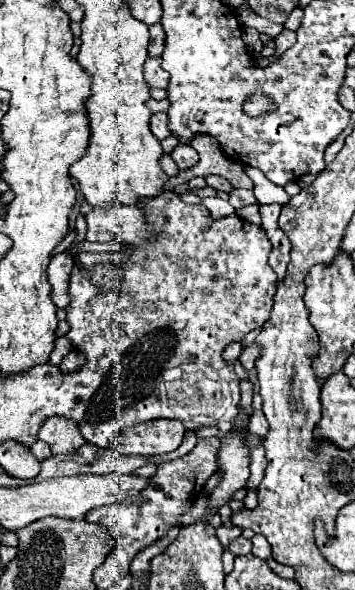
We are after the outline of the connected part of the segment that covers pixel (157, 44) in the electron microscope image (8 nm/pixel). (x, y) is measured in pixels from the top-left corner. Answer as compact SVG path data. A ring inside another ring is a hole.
M156 23L150 27L150 45L148 45L148 55L150 57L160 57L164 51L164 35L162 35L162 25Z

